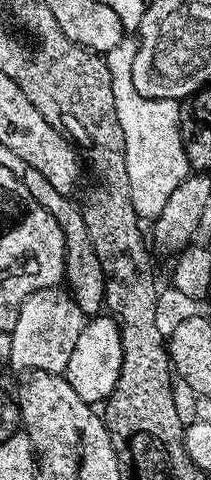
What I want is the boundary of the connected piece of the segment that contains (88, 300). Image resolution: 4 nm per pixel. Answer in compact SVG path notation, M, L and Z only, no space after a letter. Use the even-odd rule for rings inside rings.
M26 169L23 174L27 192L55 216L59 228L63 228L65 237L65 276L64 281L67 283L67 289L73 295L79 308L87 316L100 315L103 310L105 300L105 273L103 264L99 264L99 256L95 256L95 244L91 244L91 236L87 233L87 224L85 216L80 205L77 206L72 201L70 195L59 192L56 188L51 188L47 176L41 176L39 172ZM69 282L69 283L68 283Z

